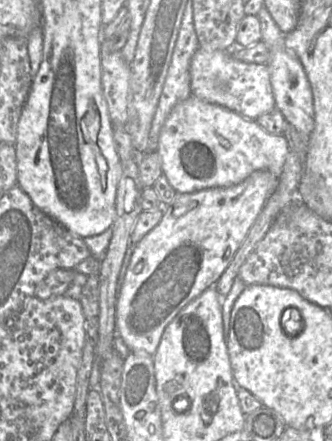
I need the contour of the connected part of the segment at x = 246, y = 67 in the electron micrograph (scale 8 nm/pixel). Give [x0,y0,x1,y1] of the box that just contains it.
[189,48,276,120]

